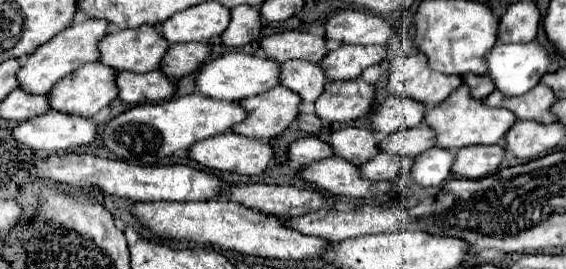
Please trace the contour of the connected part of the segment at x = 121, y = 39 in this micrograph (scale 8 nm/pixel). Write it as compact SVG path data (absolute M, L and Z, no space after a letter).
M141 25L139 29L117 29L101 43L101 63L117 71L149 73L159 69L169 43L155 25Z

